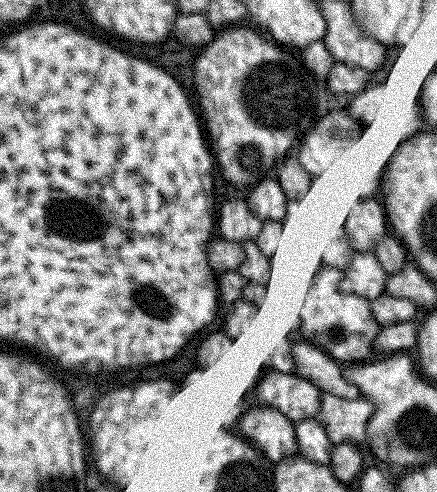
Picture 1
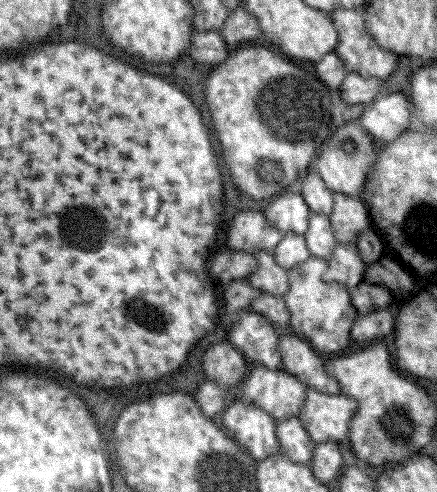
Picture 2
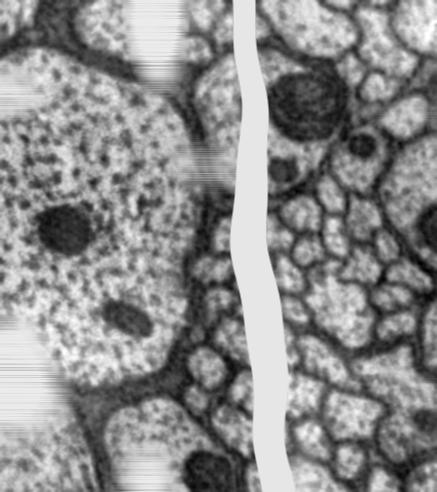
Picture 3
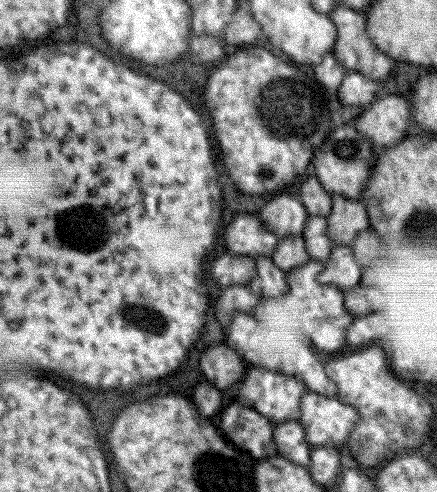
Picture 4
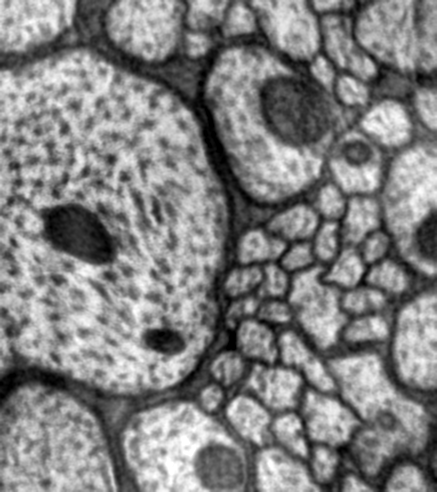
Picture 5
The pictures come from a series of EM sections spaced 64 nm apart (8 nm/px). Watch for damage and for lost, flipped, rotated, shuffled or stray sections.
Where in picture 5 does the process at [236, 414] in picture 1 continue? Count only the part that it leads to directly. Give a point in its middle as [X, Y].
[211, 397]

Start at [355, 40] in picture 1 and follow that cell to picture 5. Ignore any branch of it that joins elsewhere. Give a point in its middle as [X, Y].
[338, 44]

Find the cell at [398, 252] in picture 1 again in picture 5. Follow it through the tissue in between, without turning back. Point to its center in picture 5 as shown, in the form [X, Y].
[375, 246]

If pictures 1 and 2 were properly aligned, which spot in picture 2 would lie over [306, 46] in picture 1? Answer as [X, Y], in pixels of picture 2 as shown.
[319, 58]

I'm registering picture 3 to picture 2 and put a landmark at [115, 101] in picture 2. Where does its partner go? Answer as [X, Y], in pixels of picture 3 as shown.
[91, 103]

